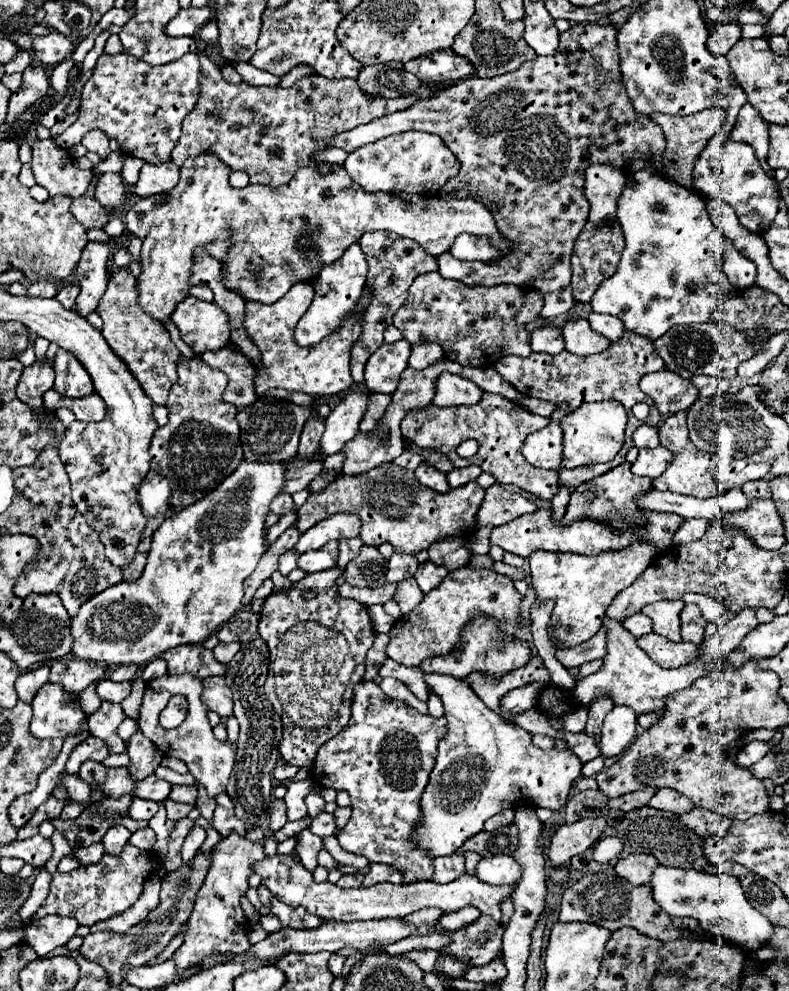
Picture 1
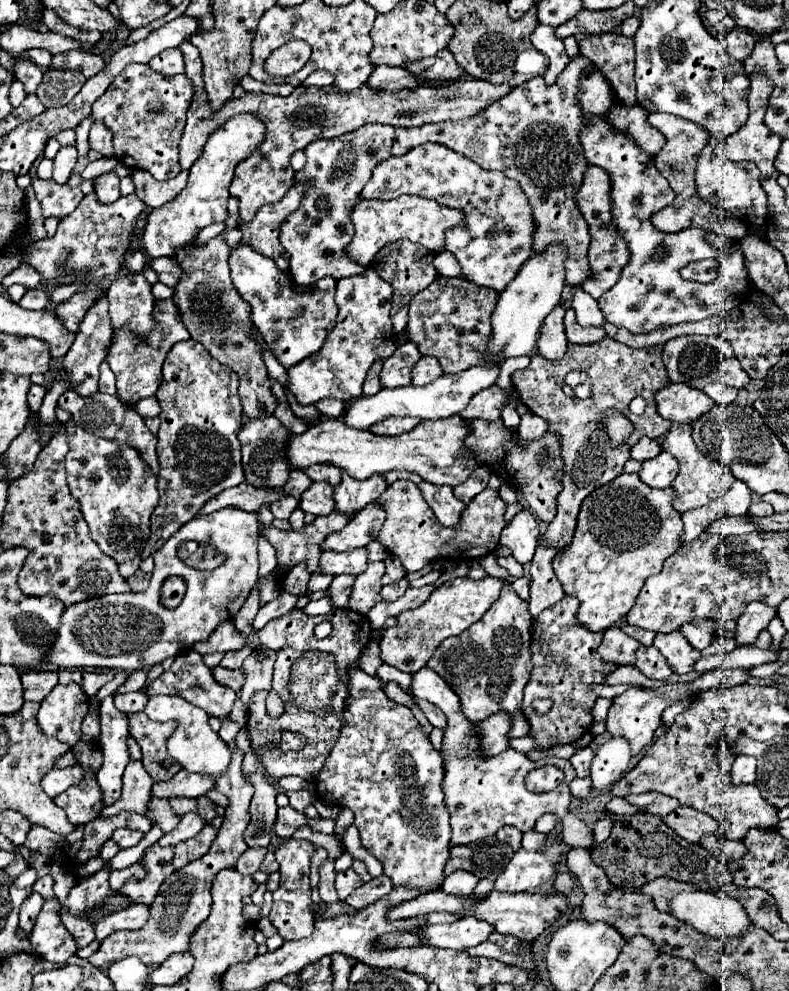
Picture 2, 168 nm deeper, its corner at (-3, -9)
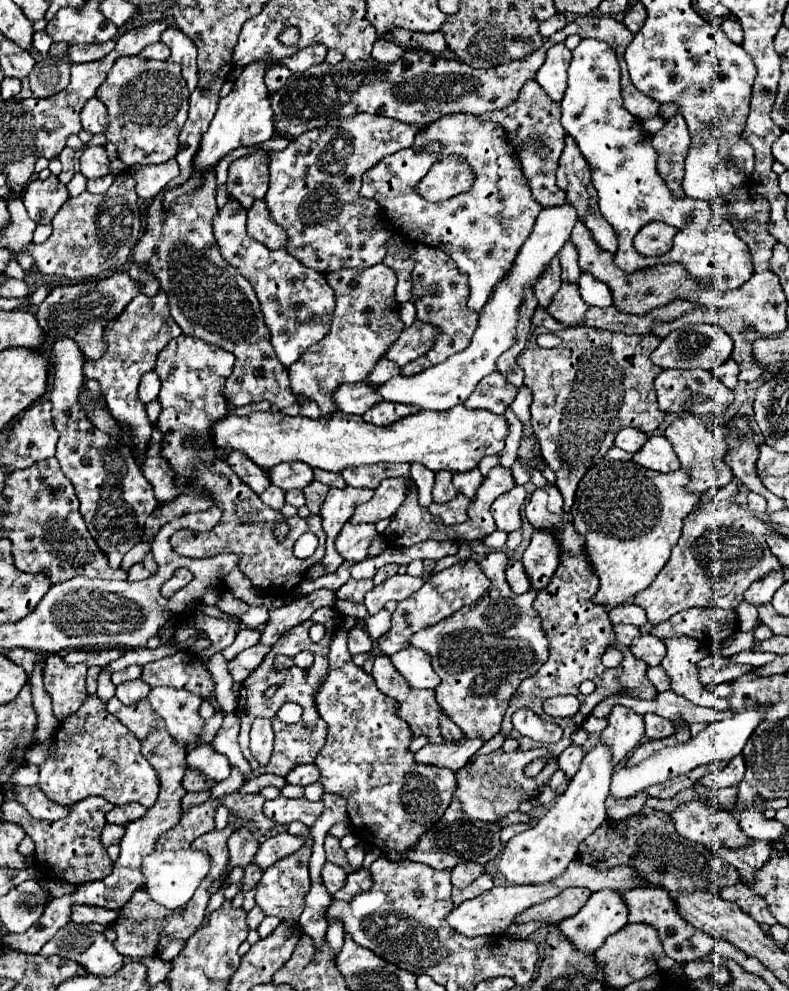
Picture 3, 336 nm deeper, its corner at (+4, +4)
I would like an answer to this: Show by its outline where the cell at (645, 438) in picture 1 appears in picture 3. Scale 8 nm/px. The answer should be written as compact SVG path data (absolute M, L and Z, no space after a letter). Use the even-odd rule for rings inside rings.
M626 427L622 429L618 435L616 435L616 441L614 445L628 451L628 453L636 453L644 443L648 441L648 435L642 433L642 431L636 431L632 427Z

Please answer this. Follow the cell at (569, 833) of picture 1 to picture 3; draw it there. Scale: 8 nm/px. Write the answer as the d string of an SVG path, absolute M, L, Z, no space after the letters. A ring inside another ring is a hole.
M646 793L634 795L632 799L612 799L612 795L606 799L606 813L608 819L624 819L630 817L634 813L638 813L644 805L644 801L648 799Z

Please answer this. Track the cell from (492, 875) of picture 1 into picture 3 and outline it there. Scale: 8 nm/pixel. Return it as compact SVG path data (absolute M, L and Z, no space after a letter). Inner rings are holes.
M600 741L584 755L580 771L572 777L568 789L556 799L556 803L548 809L544 817L538 819L534 827L524 833L514 835L498 861L500 873L512 885L526 885L526 883L548 883L562 875L572 859L576 859L576 851L582 839L586 839L602 821L606 819L604 801L610 795L610 777L612 777L612 751L610 747Z

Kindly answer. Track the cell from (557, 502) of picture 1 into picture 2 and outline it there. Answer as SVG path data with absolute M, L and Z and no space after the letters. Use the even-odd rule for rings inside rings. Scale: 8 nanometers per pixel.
M543 544L537 546L535 558L531 562L529 612L533 618L565 596L565 592L553 572L553 564L551 564L553 558L555 558L555 552L551 552L551 548L543 548Z

